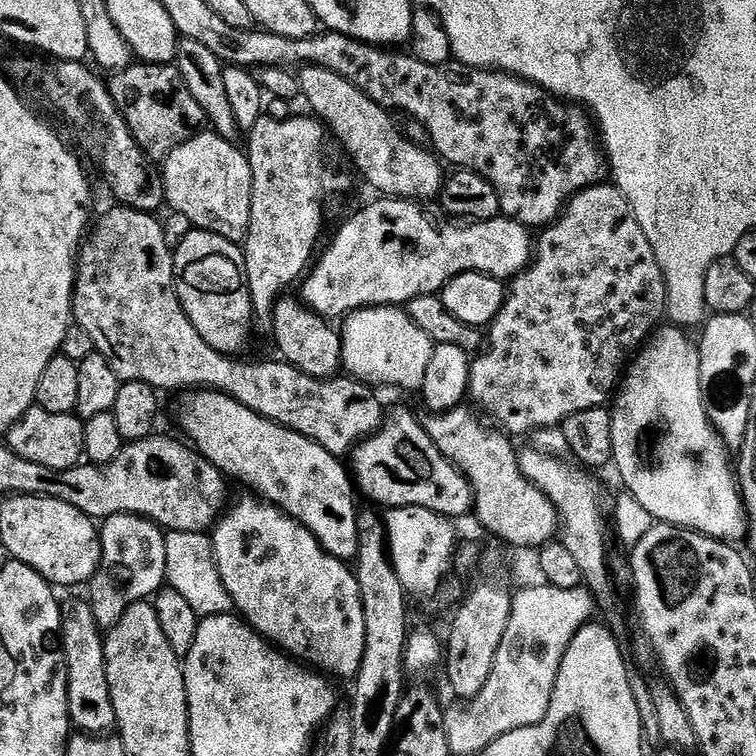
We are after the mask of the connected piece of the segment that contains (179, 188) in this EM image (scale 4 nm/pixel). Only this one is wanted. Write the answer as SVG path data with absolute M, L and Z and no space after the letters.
M213 130L191 136L162 161L162 187L167 207L189 220L193 229L213 232L233 242L243 241L250 226L252 167L231 139Z

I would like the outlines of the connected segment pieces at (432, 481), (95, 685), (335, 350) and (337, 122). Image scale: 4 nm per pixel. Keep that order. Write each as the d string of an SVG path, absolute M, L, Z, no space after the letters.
M396 408L387 413L379 430L373 432L367 440L360 441L351 453L350 472L354 477L354 484L362 493L365 492L376 504L384 504L385 509L400 507L425 507L426 510L436 511L447 518L464 516L473 511L474 501L472 487L464 473L456 465L444 457L442 450L434 446L430 434L426 434L421 417L415 416L408 408Z
M76 600L62 612L62 651L68 673L68 719L73 729L84 734L108 734L116 728L114 702L110 698L104 665L104 640L88 602Z
M291 296L280 297L272 309L272 327L270 334L274 336L277 352L285 363L289 363L302 370L310 377L329 379L341 367L342 338L341 333L329 326L325 317L305 308L303 303Z
M304 66L299 69L298 79L300 83L301 97L308 99L308 104L313 108L311 111L326 125L327 131L340 139L340 144L352 155L358 171L364 175L364 180L372 188L380 191L379 195L384 198L397 200L418 200L421 202L431 201L431 196L441 195L442 177L440 178L441 161L427 147L419 148L411 144L402 133L396 129L396 124L391 120L389 113L374 103L370 97L356 88L346 78L336 75L330 69Z

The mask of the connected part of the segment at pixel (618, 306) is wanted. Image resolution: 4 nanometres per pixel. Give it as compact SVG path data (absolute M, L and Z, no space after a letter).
M599 182L577 192L568 200L560 215L539 234L541 234L540 237L538 235L535 237L534 255L528 267L511 281L504 298L504 305L487 329L489 332L488 336L486 332L486 347L471 361L468 380L467 391L471 398L473 396L476 399L477 406L489 416L487 419L495 427L503 430L512 438L524 436L527 432L532 434L537 430L557 427L563 425L564 421L570 419L574 414L591 408L605 407L609 403L607 400L615 394L616 387L618 387L617 392L621 387L622 377L625 375L630 361L644 347L649 337L661 327L668 306L668 287L664 281L658 258L654 254L654 246L650 244L650 238L646 238L638 218L632 212L632 207L628 205L628 199L621 194L619 188L611 183Z

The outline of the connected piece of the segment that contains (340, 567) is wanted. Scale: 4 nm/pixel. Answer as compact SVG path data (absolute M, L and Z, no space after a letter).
M247 495L228 513L225 511L210 532L212 559L232 599L233 609L269 644L297 661L325 673L355 678L366 650L366 618L355 571L328 553L314 533L294 517L255 495Z

